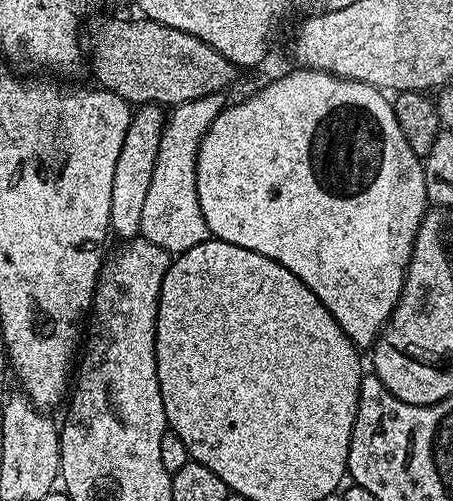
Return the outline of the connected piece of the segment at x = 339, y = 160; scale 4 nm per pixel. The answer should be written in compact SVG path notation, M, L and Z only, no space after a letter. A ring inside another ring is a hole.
M293 70L272 80L255 95L231 107L230 104L223 106L222 112L212 121L210 131L204 133L196 161L196 197L200 201L200 213L204 213L204 221L213 238L240 245L240 249L252 249L300 277L300 281L304 281L304 285L320 297L324 309L332 313L355 347L370 349L396 309L412 257L414 238L428 210L423 160L414 152L412 145L408 145L408 137L404 137L400 130L400 121L396 121L393 102L379 88L355 79L341 79L339 75L330 75L326 71Z

